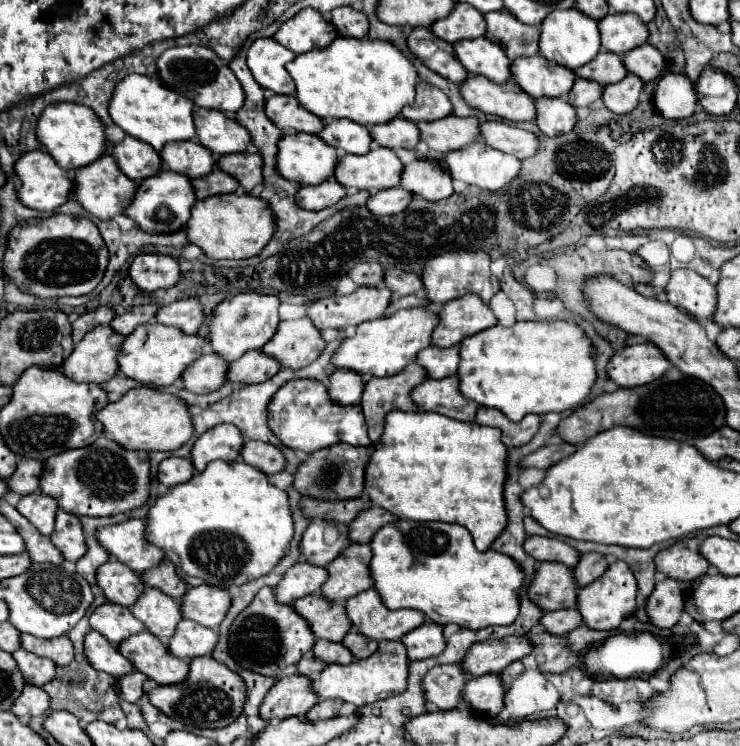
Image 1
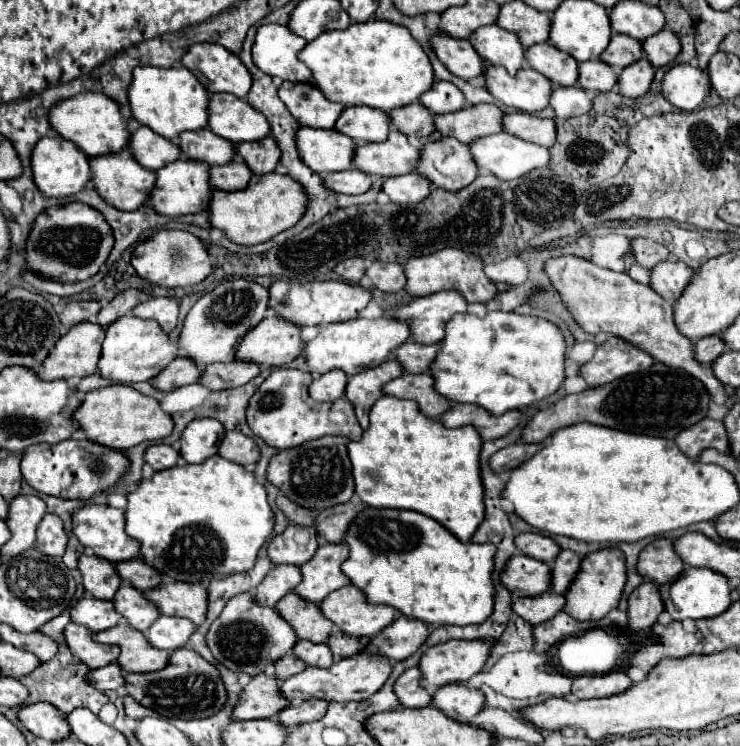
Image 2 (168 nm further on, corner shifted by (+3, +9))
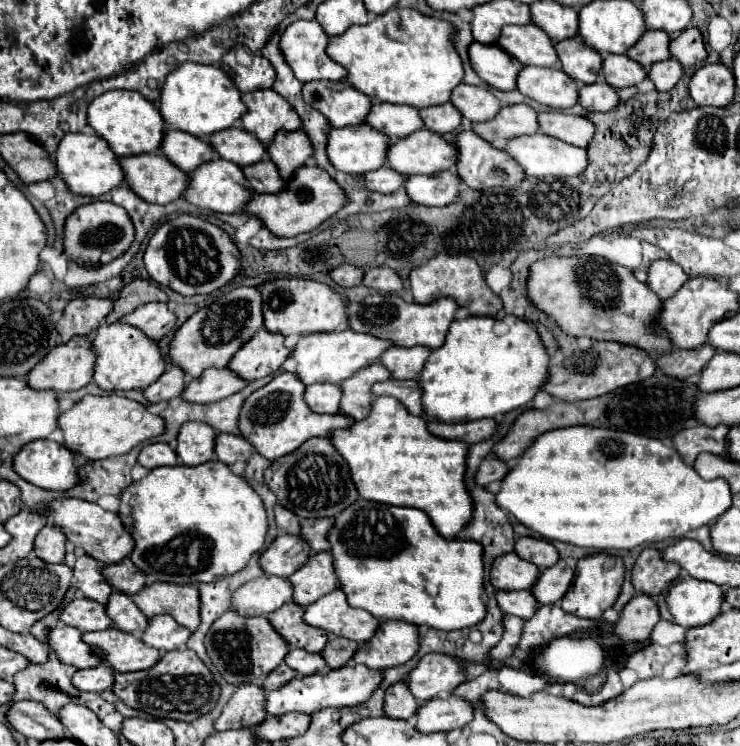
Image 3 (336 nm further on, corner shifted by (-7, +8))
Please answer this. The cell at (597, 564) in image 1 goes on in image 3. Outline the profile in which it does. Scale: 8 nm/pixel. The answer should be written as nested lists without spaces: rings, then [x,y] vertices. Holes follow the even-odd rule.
[[[559,560],[553,568],[541,570],[537,582],[531,588],[531,594],[539,604],[555,604],[567,592],[573,582],[573,568],[569,568],[563,560]]]

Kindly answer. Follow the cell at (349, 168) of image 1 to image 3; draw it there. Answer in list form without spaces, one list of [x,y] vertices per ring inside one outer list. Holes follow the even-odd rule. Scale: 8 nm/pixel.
[[[421,128],[407,138],[401,138],[389,146],[389,166],[403,176],[411,174],[435,174],[441,170],[453,170],[457,164],[457,148],[441,134]]]

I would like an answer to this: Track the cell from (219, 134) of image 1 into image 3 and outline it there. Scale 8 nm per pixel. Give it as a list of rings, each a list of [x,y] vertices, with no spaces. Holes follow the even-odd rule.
[[[271,88],[243,94],[243,102],[249,108],[249,112],[241,118],[243,128],[255,134],[263,144],[269,144],[281,128],[299,130],[303,126],[295,108],[291,108],[291,104],[287,104],[287,100]]]

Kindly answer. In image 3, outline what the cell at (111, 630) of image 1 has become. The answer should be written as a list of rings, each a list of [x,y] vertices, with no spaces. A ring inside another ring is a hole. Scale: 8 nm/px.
[[[75,598],[69,602],[59,614],[59,620],[67,626],[79,628],[81,632],[105,630],[111,626],[111,618],[107,616],[105,606],[89,598]]]

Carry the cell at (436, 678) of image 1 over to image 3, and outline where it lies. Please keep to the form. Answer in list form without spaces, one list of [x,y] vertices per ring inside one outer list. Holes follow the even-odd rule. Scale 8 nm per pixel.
[[[403,682],[387,688],[385,700],[383,700],[383,716],[395,718],[395,720],[407,720],[415,716],[417,708],[419,708],[417,700],[411,696],[411,692]]]

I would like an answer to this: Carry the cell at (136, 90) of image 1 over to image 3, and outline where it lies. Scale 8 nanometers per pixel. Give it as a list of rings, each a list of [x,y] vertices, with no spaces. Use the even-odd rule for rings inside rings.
[[[185,62],[167,76],[159,98],[159,110],[169,128],[191,132],[207,140],[211,134],[225,130],[241,120],[241,116],[247,112],[247,106],[241,100],[239,88],[231,80],[231,76],[223,72],[223,68]]]

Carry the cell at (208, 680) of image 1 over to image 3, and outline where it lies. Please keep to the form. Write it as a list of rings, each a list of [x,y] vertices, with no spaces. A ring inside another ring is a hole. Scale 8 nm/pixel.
[[[171,650],[163,654],[159,662],[149,670],[115,674],[111,690],[129,708],[135,708],[159,720],[171,718],[191,722],[197,720],[201,714],[211,712],[211,708],[219,700],[217,682],[213,680],[207,666],[191,650]]]

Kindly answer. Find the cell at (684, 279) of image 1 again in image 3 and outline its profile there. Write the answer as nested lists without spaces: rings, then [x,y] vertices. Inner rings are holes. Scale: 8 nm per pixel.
[[[655,260],[649,270],[647,270],[647,284],[649,288],[661,298],[667,300],[671,298],[685,282],[687,282],[687,274],[683,272],[683,268],[671,260]]]

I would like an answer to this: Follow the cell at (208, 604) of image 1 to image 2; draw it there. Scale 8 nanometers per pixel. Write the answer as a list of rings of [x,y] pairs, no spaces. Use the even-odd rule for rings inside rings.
[[[173,581],[151,591],[145,591],[145,597],[151,599],[161,615],[187,617],[195,625],[205,623],[207,611],[207,589],[201,583],[183,583]]]

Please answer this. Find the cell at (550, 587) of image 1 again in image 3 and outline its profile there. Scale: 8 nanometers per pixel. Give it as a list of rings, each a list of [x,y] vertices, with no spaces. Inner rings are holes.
[[[509,552],[491,564],[489,580],[499,590],[531,590],[539,576],[539,568],[527,560],[521,560],[517,554]]]

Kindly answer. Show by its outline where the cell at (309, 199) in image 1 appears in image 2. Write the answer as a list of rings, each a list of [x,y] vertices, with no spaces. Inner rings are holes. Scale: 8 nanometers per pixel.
[[[357,169],[329,173],[323,179],[325,179],[325,187],[337,193],[343,193],[343,195],[359,195],[371,187],[371,177]]]

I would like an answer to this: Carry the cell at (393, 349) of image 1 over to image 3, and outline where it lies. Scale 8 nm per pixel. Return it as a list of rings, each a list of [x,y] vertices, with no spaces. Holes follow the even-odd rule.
[[[321,332],[321,334],[309,334],[301,336],[295,348],[291,350],[291,358],[297,362],[295,376],[305,384],[317,384],[317,382],[331,382],[341,384],[347,376],[355,374],[359,368],[365,368],[367,364],[373,364],[379,360],[385,348],[391,348],[387,340],[363,334],[363,332]]]

